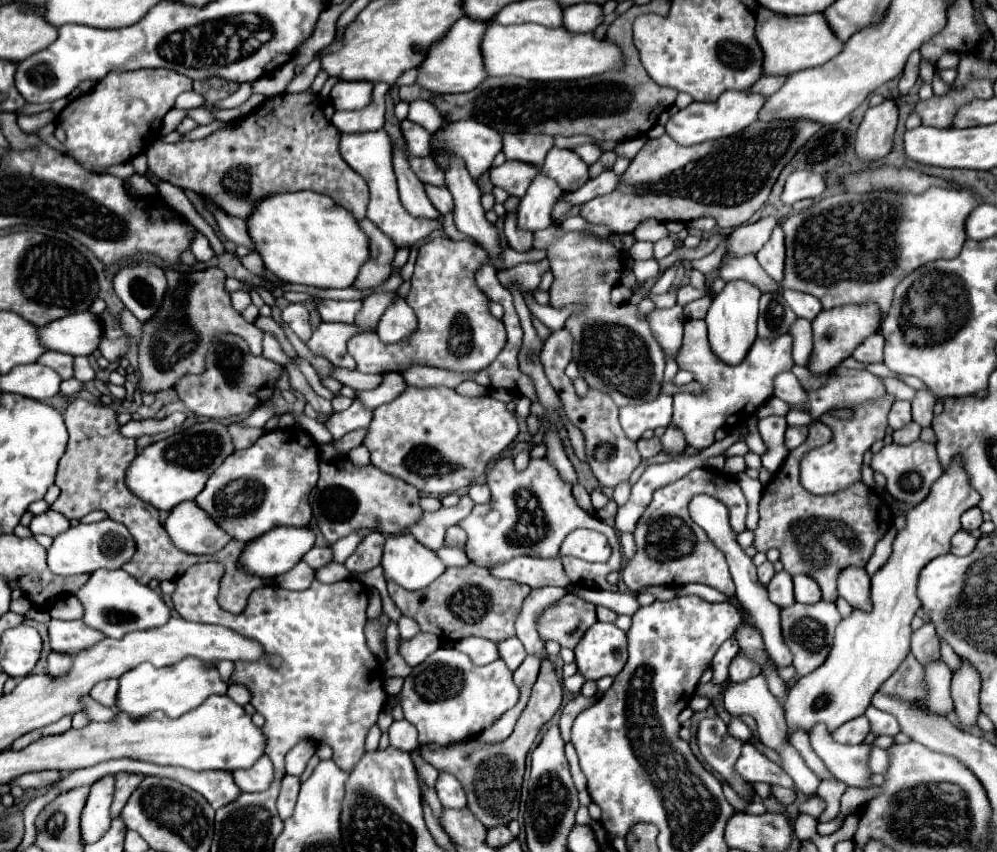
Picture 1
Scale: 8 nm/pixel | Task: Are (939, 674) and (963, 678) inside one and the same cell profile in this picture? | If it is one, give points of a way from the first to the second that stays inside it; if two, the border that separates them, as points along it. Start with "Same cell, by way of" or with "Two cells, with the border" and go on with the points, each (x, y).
Two cells, with the border (952, 715), (954, 710), (953, 701), (951, 698), (951, 682), (953, 673)

